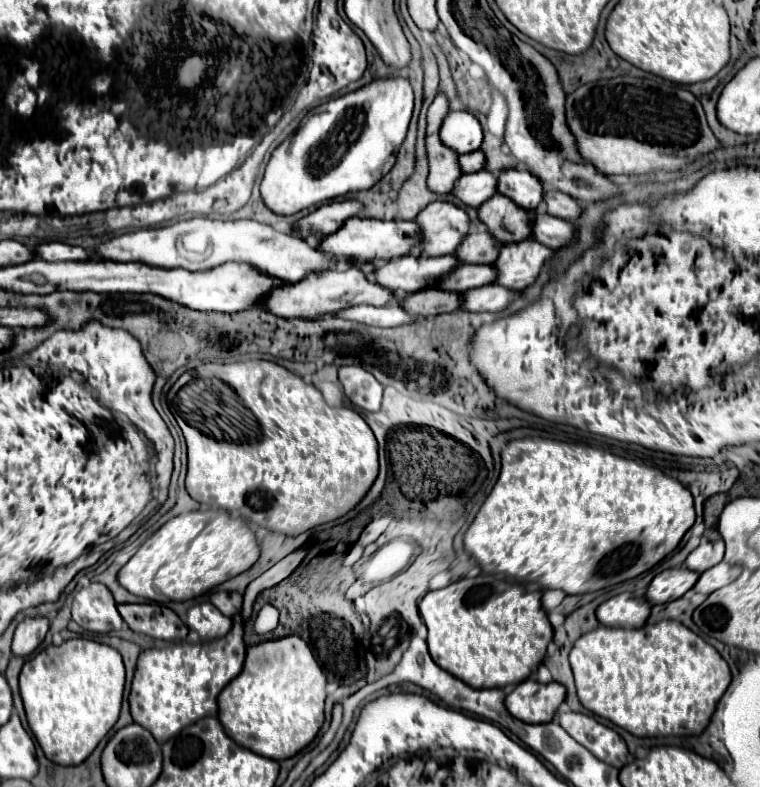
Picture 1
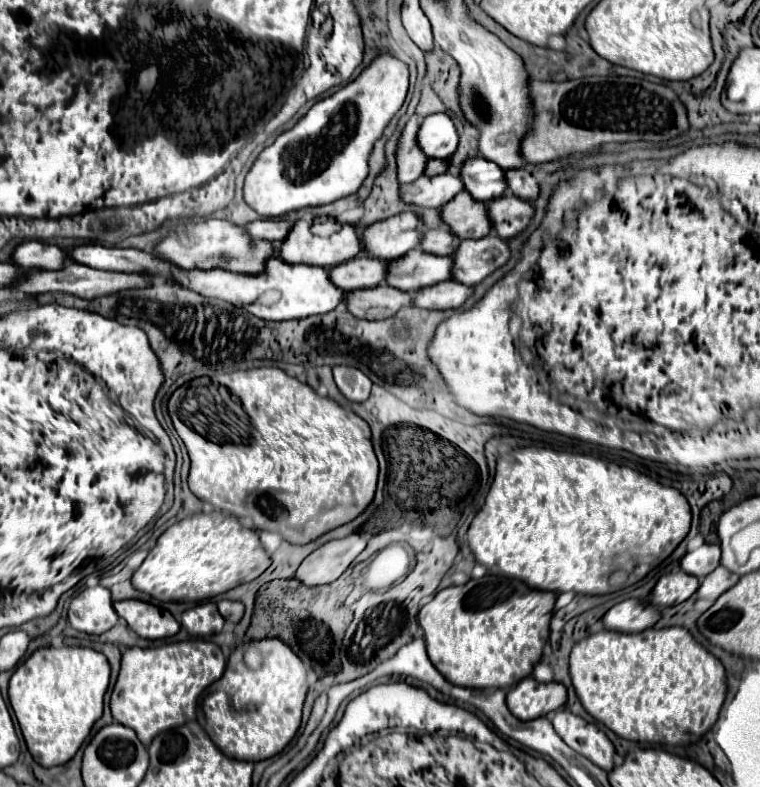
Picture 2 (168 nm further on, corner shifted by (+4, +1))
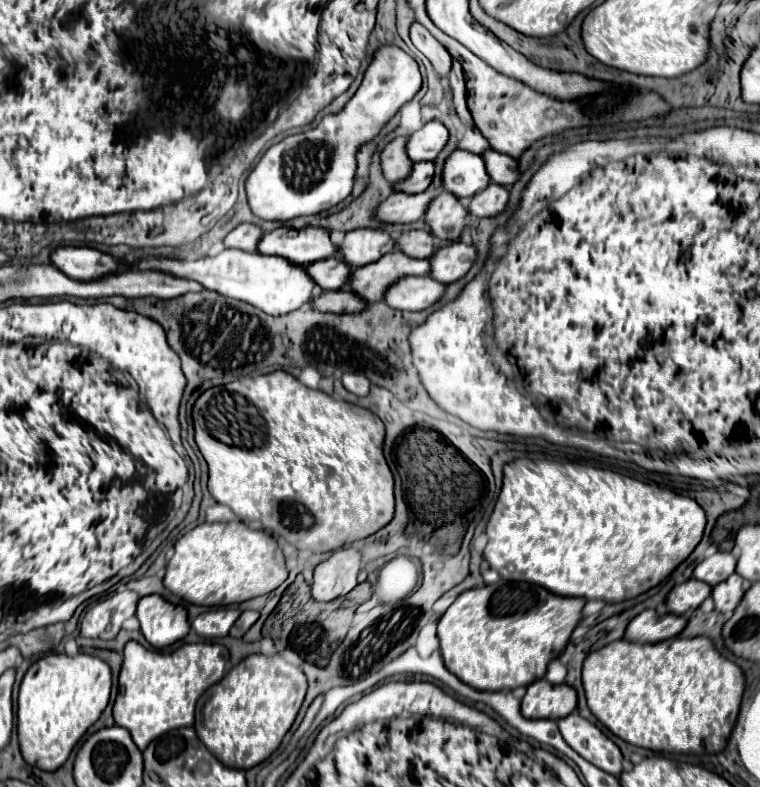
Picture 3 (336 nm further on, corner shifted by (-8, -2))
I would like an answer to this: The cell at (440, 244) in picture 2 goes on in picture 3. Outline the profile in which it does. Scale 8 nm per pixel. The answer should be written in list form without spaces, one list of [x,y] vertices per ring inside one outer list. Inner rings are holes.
[[[408,230],[396,238],[396,246],[412,258],[430,258],[436,250],[434,238],[428,230]]]

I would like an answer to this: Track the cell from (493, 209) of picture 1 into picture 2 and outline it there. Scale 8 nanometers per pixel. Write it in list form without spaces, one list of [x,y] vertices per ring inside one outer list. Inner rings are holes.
[[[468,191],[458,193],[450,203],[446,203],[442,217],[450,225],[450,231],[460,239],[480,239],[492,231],[492,219],[488,219],[486,205],[472,199]]]

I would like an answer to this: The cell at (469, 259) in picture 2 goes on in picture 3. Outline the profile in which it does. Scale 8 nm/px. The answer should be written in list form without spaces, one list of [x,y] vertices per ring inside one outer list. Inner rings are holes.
[[[454,242],[450,246],[438,248],[432,254],[432,258],[428,258],[428,262],[432,266],[428,276],[432,276],[434,280],[438,280],[442,284],[454,282],[470,270],[474,254],[476,254],[476,250],[462,242]]]

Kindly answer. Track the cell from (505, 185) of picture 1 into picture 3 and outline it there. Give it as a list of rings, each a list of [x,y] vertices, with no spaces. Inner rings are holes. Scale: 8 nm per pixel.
[[[454,150],[444,162],[442,186],[458,200],[466,200],[476,192],[484,190],[484,186],[488,186],[488,180],[490,176],[486,174],[484,162],[478,154]]]

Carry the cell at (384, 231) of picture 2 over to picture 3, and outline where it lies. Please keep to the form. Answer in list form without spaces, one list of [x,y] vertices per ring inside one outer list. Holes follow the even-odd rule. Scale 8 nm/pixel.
[[[370,228],[348,232],[338,246],[340,246],[340,258],[346,264],[350,264],[350,268],[376,262],[376,258],[396,250],[396,242],[390,234],[386,234],[384,230],[370,230]]]

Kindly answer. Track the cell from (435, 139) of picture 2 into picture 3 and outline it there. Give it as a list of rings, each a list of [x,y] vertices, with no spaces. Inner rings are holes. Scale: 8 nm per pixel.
[[[432,120],[408,136],[406,142],[408,158],[412,158],[412,162],[434,160],[438,152],[444,148],[446,140],[448,140],[448,130],[440,122]]]

